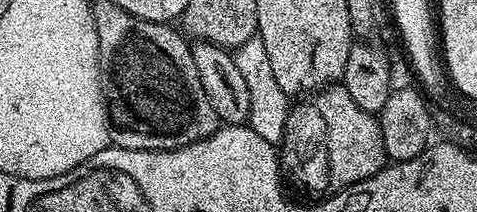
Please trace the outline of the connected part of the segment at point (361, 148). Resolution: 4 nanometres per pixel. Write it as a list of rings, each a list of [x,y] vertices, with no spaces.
[[[326,86],[316,94],[302,99],[301,105],[294,107],[289,113],[287,143],[299,154],[303,177],[313,188],[333,188],[341,192],[364,180],[370,180],[380,168],[385,167],[387,157],[383,146],[380,119],[367,110],[359,110],[351,94],[343,86]]]

